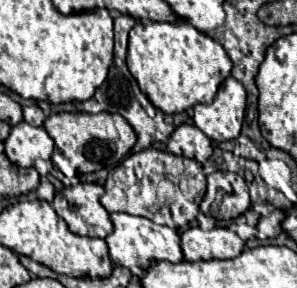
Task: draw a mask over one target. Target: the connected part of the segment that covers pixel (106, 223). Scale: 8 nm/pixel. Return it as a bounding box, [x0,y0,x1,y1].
[54,184,112,238]

